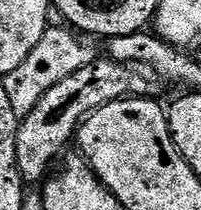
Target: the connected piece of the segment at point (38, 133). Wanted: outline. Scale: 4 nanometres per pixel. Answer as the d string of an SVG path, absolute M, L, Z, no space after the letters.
M95 59L80 71L60 79L27 117L21 118L16 141L16 163L20 163L23 182L47 180L50 164L62 153L66 144L75 140L78 126L102 105L128 97L157 98L164 88L157 73L142 65L125 65L109 59Z

